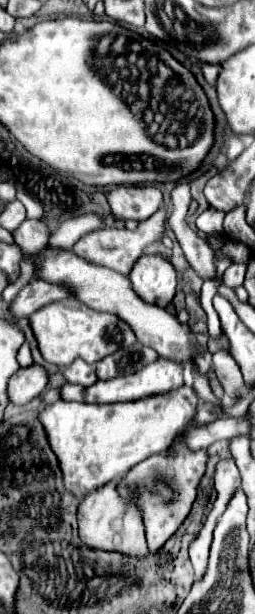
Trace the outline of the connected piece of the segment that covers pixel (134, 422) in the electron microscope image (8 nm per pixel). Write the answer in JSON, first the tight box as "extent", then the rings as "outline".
{"extent":[39,386,199,498],"outline":[[[181,386],[141,400],[115,404],[83,404],[57,400],[41,410],[39,420],[45,426],[51,448],[59,458],[65,488],[77,498],[93,492],[113,478],[125,476],[135,464],[153,454],[169,450],[173,440],[193,422],[199,396],[191,386]]]}

